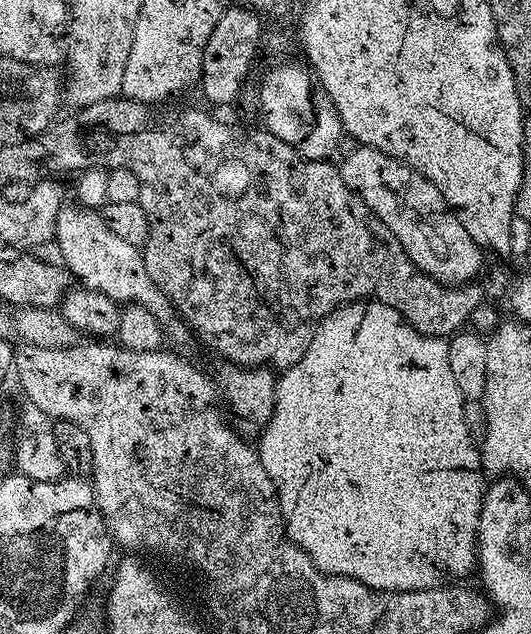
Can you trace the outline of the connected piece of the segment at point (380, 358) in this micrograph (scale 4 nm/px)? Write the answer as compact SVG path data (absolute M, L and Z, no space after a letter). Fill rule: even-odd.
M376 301L350 303L348 307L339 308L321 322L305 356L278 378L277 400L275 401L273 416L270 417L268 423L265 424L263 430L260 432L260 435L262 435L261 443L259 442L259 450L261 452L261 460L263 461L263 469L267 469L271 481L277 486L277 496L281 502L281 512L285 518L285 530L288 531L289 538L292 539L298 547L302 547L302 549L313 558L317 568L319 568L320 571L324 571L326 575L330 577L342 575L347 579L359 581L363 585L370 587L372 591L380 593L382 591L422 591L428 587L439 587L446 581L464 580L461 578L463 578L472 567L474 570L475 564L479 559L477 526L481 520L481 501L483 498L483 483L481 487L481 475L483 476L481 453L474 436L470 434L464 421L464 405L466 400L462 399L459 393L459 385L455 385L455 377L451 377L451 365L447 365L448 348L449 344L444 338L420 335L394 307L388 307L386 303L378 303Z

